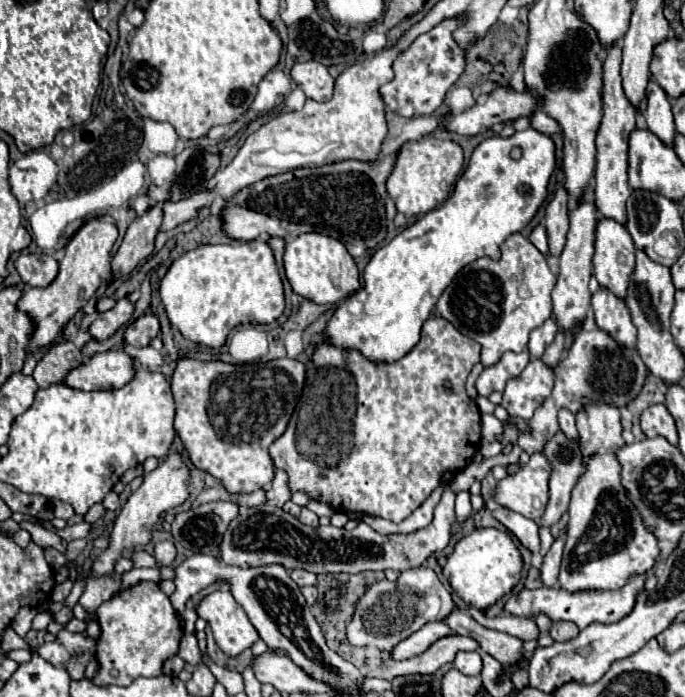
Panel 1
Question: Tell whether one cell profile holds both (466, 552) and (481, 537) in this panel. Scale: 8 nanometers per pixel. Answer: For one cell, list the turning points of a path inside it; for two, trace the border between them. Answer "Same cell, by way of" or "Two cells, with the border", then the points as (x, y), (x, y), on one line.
Same cell, by way of (472, 544)

